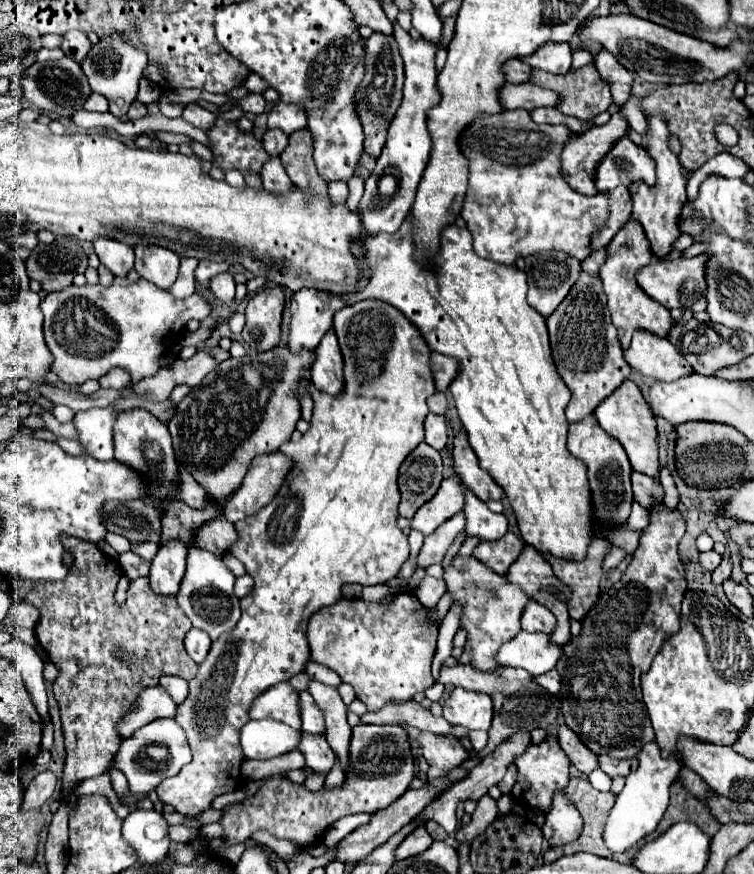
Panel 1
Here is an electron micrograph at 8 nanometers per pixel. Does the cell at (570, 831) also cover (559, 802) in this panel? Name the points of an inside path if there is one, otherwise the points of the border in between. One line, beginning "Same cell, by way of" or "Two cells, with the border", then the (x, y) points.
Same cell, by way of (564, 817)

